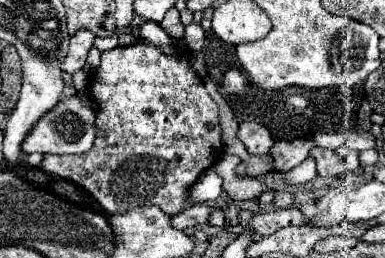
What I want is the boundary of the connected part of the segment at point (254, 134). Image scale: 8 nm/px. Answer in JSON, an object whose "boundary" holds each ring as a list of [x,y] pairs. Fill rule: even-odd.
{"boundary":[[[244,121],[238,125],[238,139],[246,145],[250,155],[260,155],[260,157],[270,157],[270,147],[272,147],[272,135],[270,131],[256,123],[256,121]]]}

